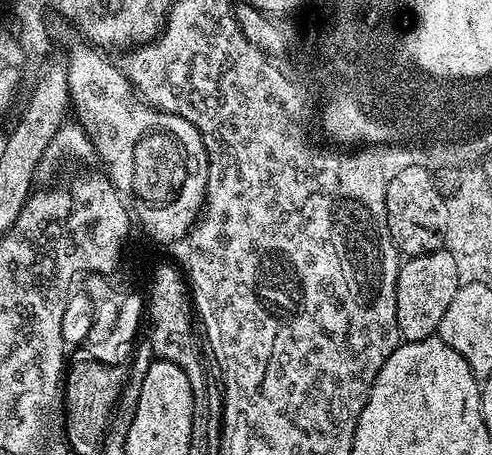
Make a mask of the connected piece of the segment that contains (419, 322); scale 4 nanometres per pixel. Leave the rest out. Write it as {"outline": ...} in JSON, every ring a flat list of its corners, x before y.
{"outline":[[440,249,404,258,399,264,397,277,397,329,400,340,412,343,432,338,438,332,441,317,445,317,445,309,449,309,459,286,461,280,453,253]]}

